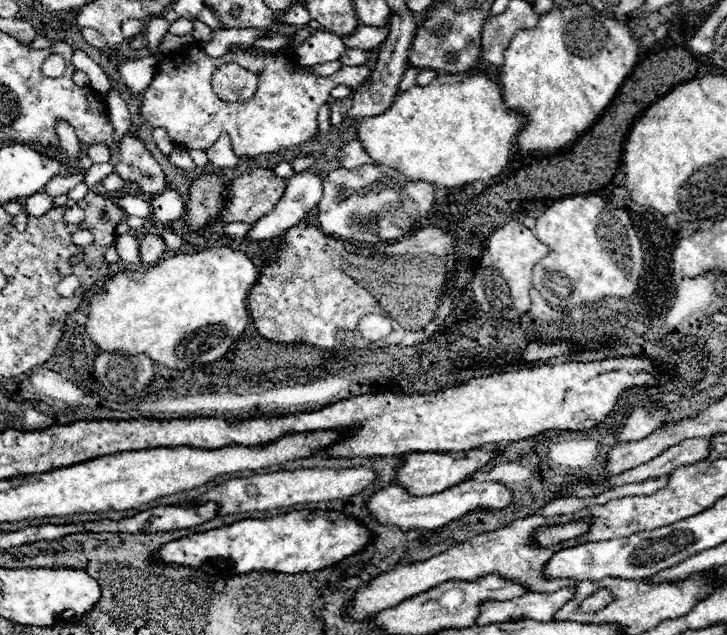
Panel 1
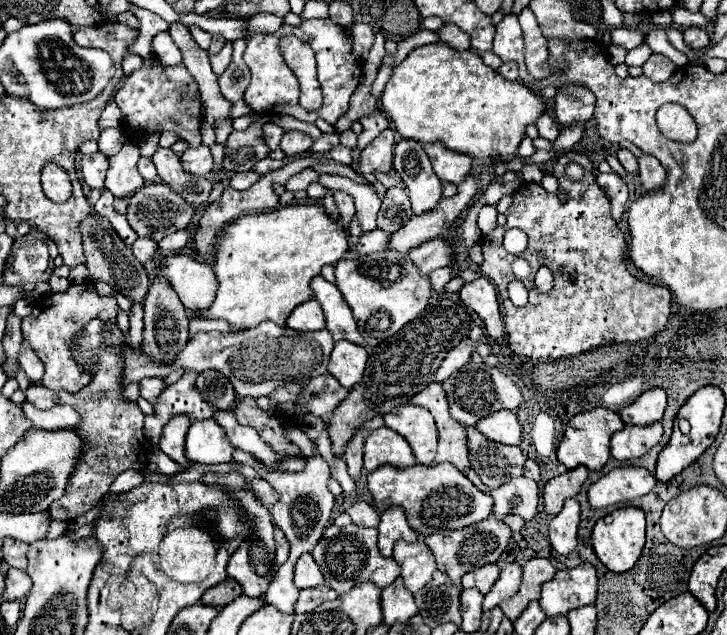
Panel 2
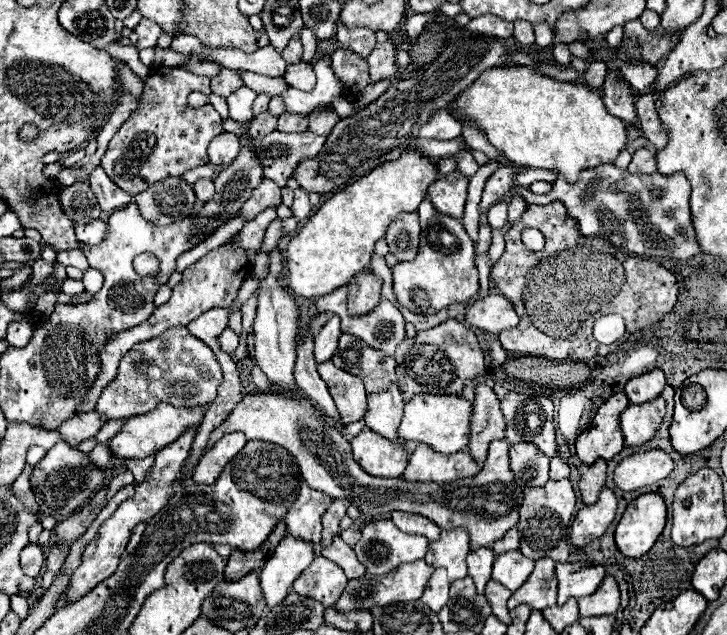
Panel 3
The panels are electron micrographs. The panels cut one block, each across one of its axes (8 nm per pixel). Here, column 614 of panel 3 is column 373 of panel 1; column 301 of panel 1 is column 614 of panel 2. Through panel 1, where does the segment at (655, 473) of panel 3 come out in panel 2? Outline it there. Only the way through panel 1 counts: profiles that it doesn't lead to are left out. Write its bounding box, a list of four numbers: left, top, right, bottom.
[588,468,656,508]

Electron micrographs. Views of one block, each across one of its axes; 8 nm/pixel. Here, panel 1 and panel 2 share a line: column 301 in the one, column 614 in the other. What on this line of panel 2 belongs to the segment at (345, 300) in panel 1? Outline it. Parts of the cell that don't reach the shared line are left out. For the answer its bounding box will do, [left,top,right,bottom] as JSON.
[480,152,670,360]

